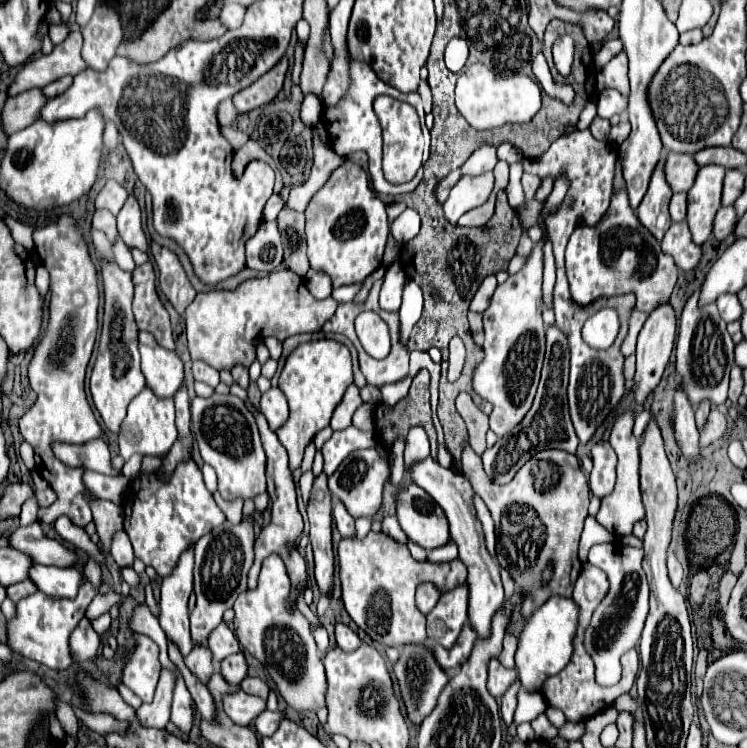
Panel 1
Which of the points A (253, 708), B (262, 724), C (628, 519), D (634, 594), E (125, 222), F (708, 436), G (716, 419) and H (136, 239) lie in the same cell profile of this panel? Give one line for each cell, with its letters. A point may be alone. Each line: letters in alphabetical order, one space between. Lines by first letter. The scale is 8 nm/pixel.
A
B
C
D
E H
F G

